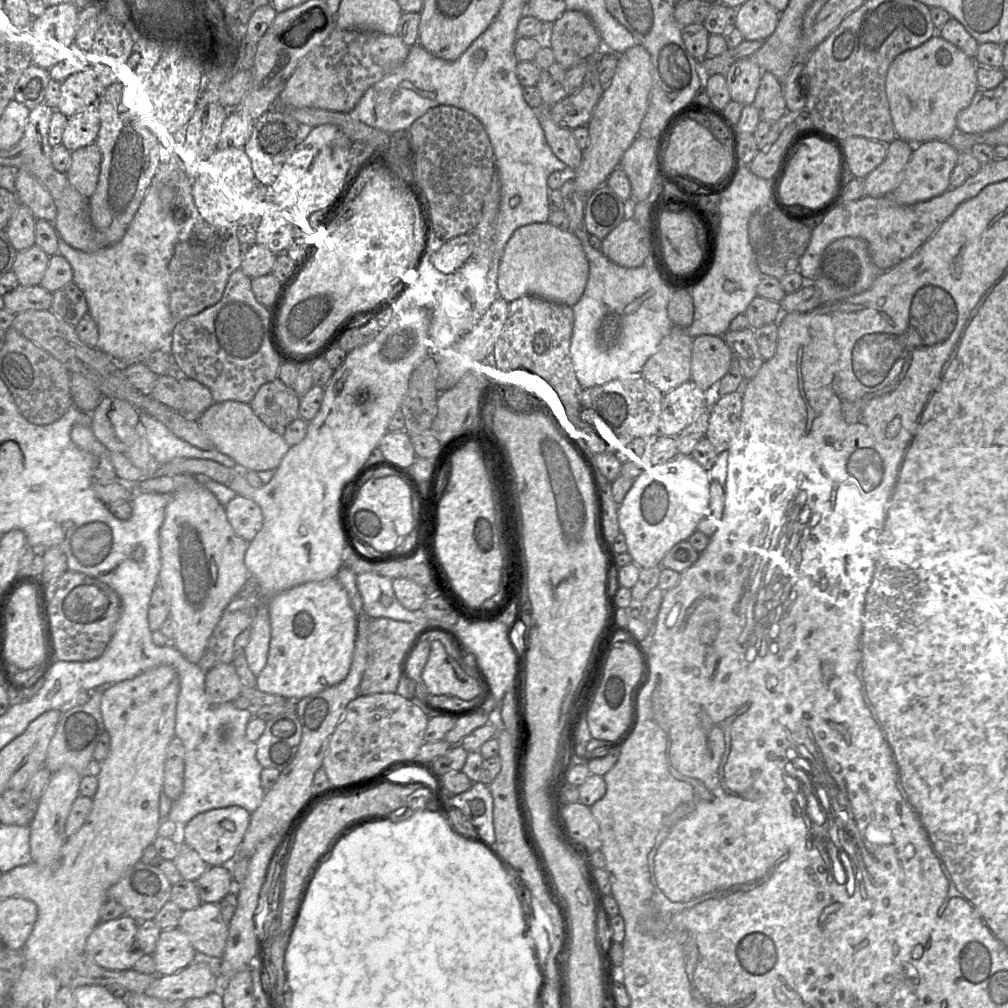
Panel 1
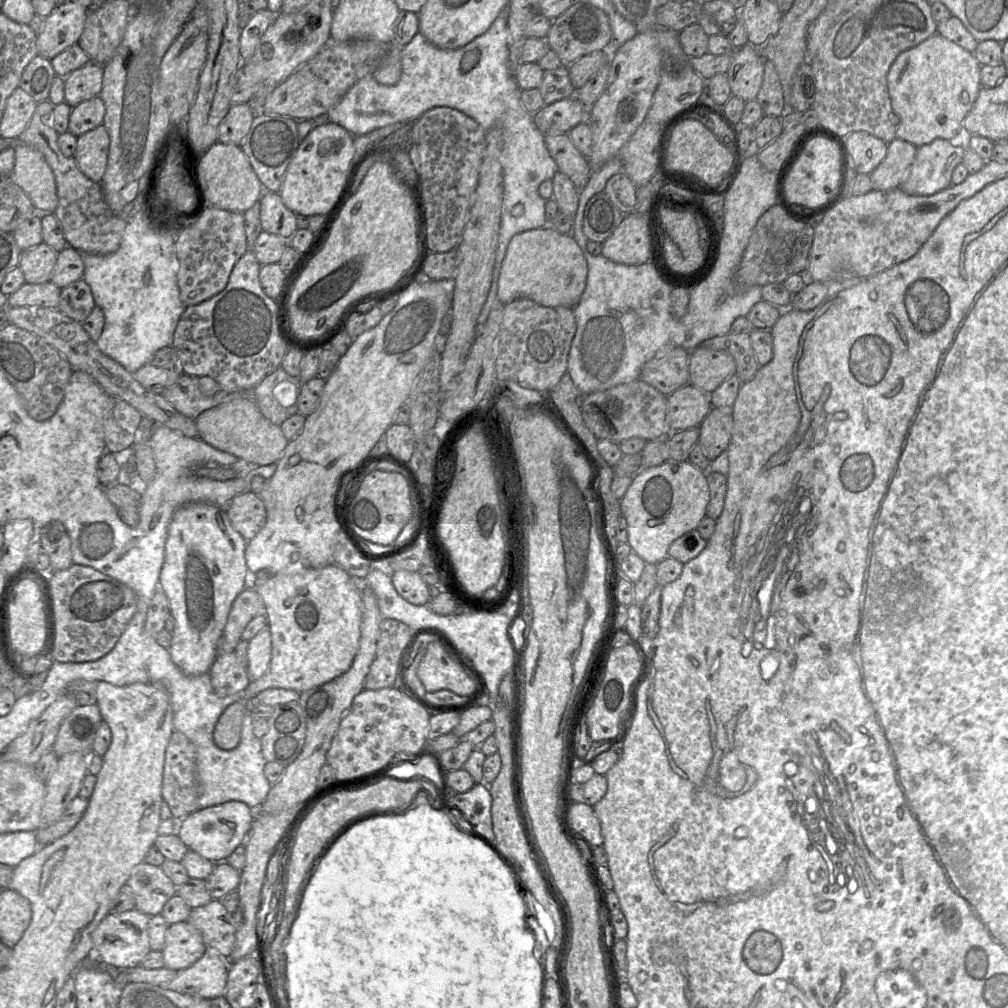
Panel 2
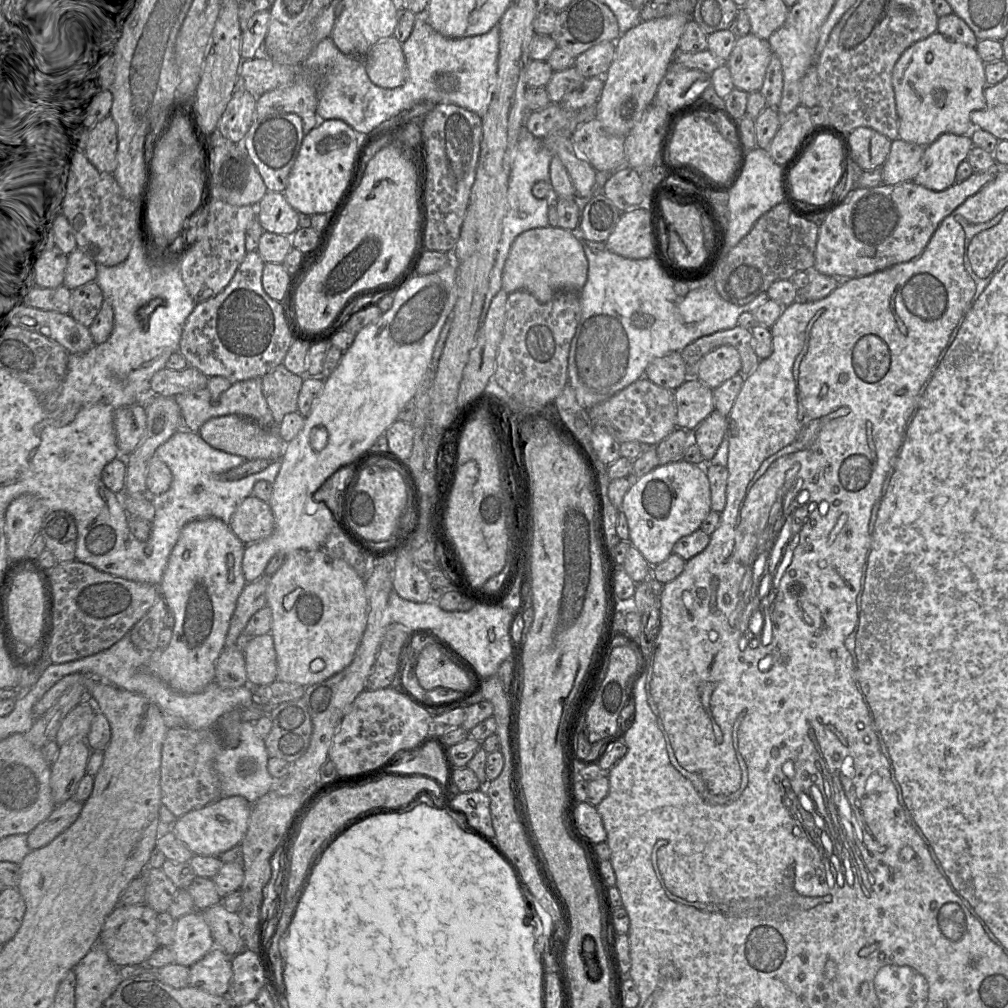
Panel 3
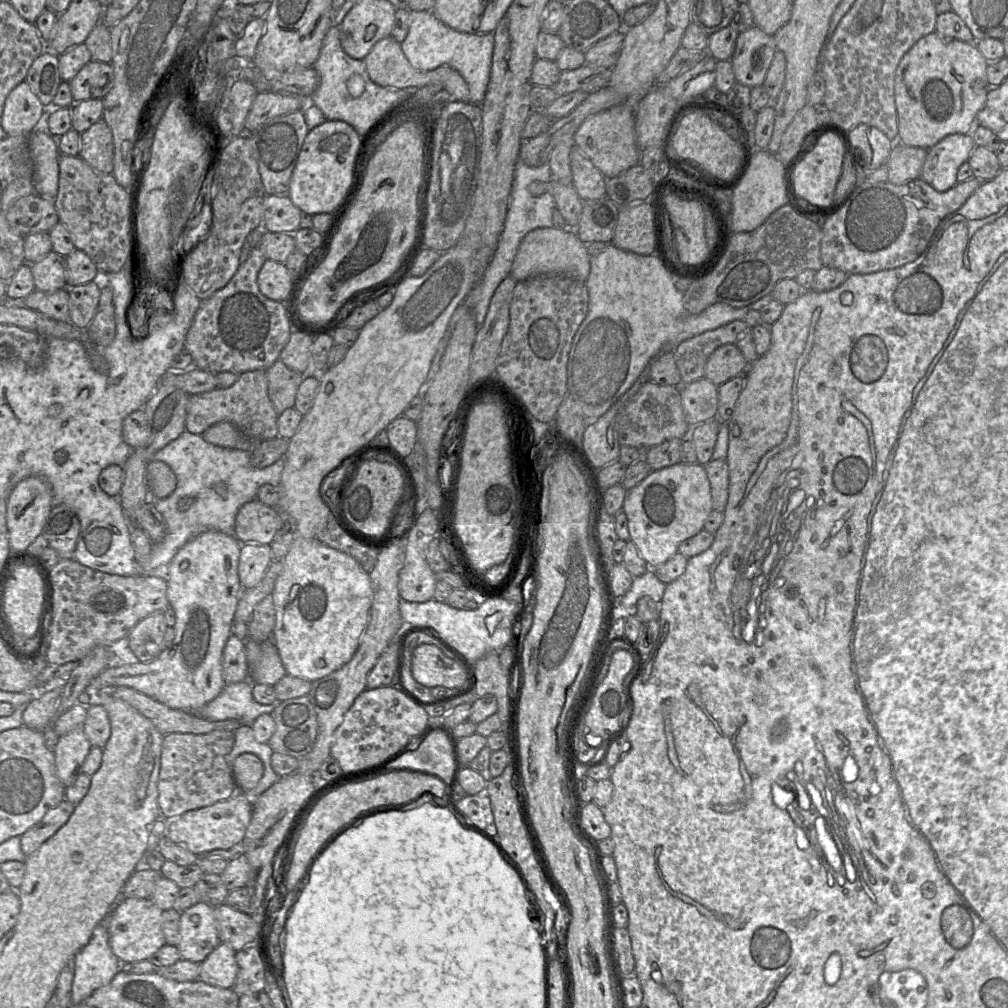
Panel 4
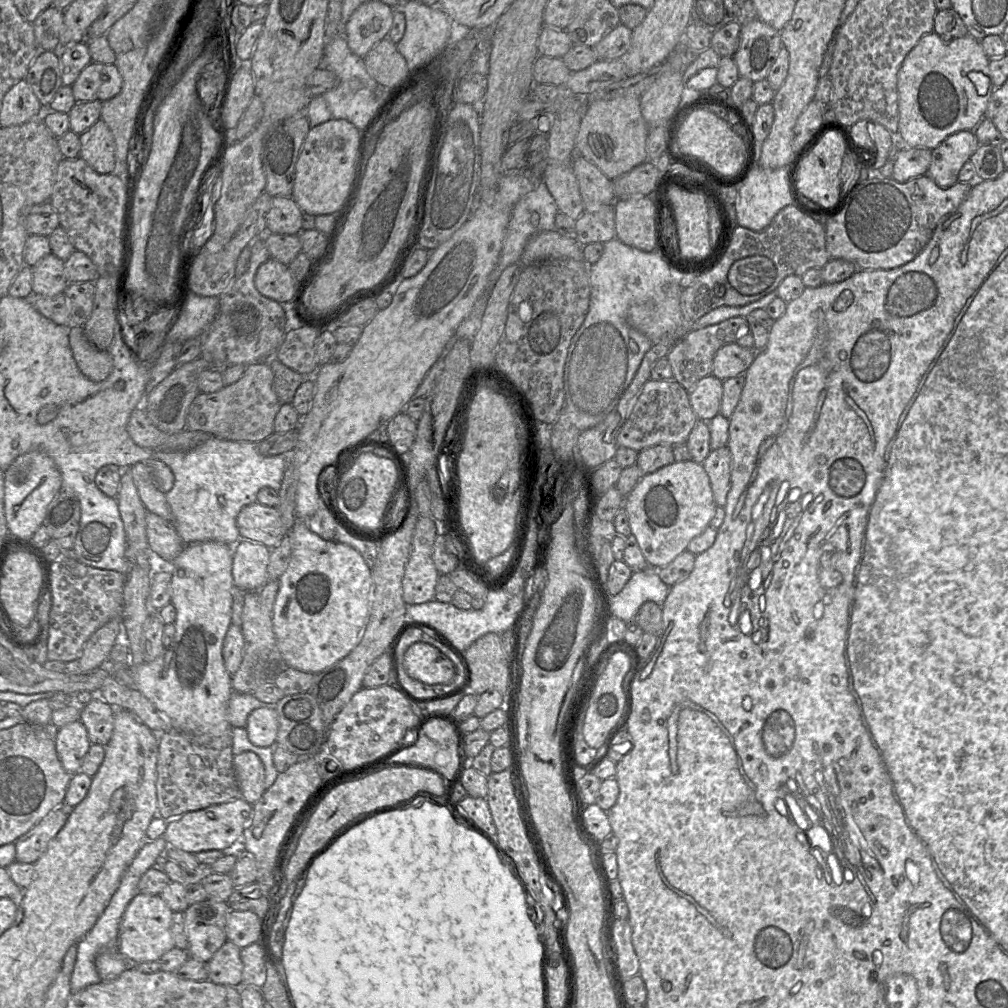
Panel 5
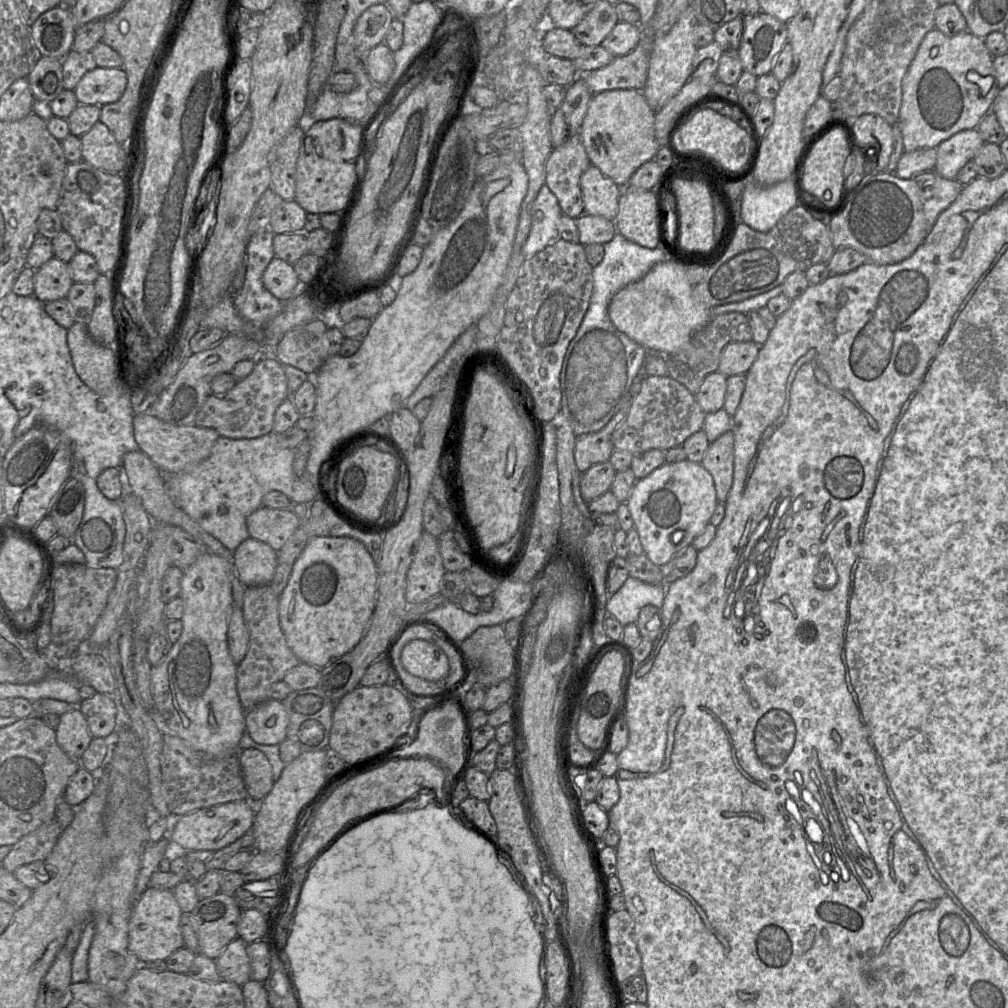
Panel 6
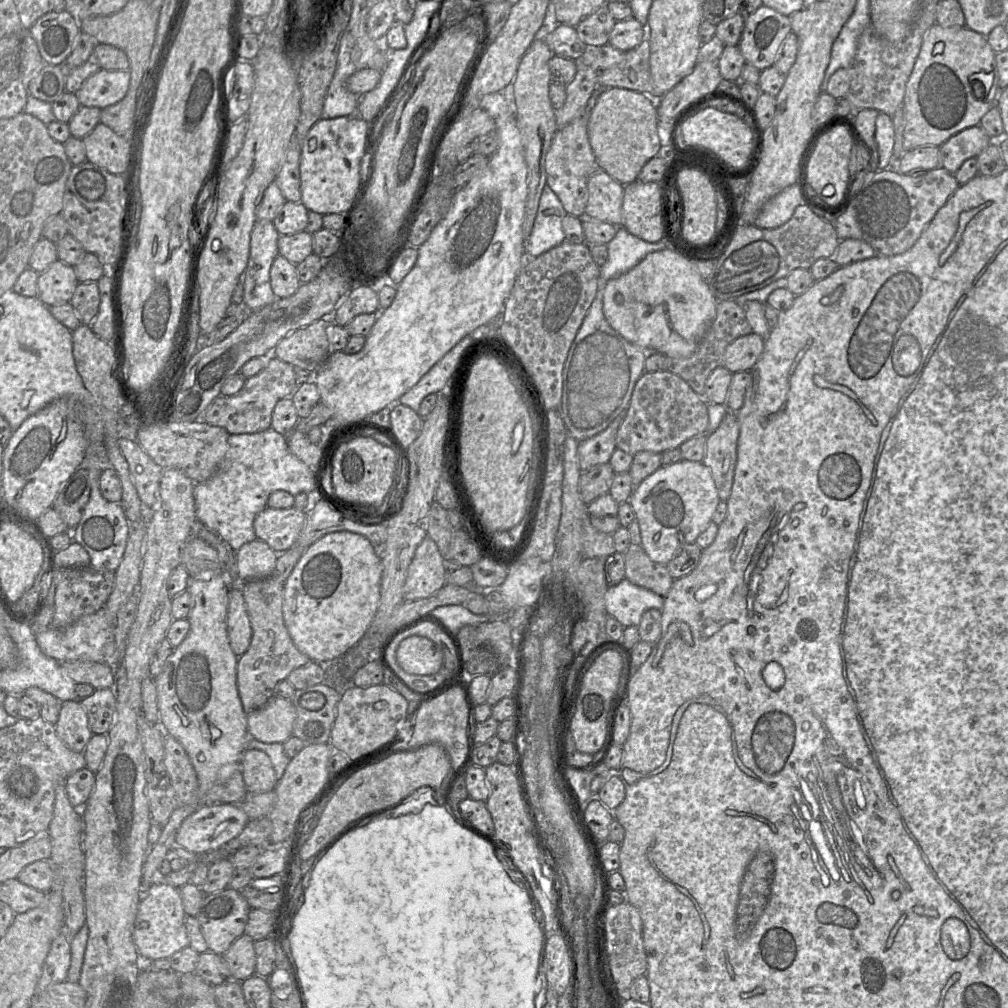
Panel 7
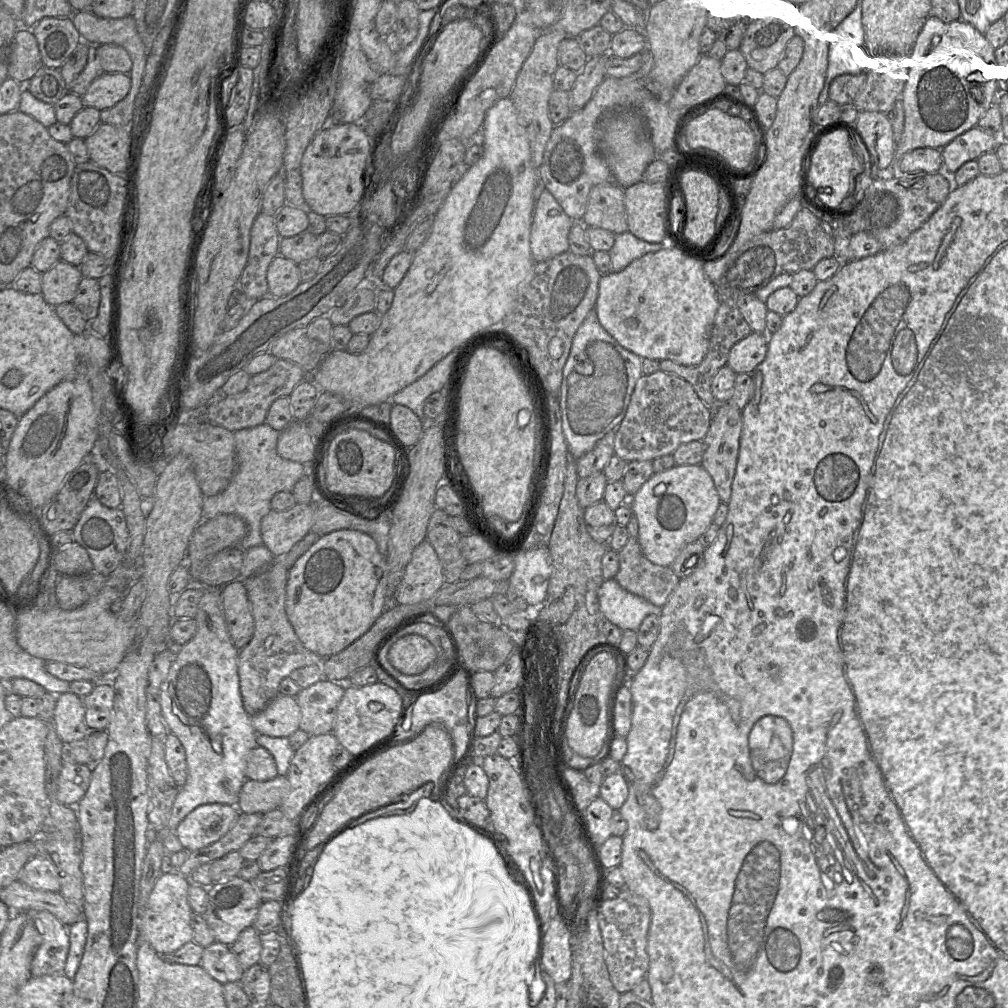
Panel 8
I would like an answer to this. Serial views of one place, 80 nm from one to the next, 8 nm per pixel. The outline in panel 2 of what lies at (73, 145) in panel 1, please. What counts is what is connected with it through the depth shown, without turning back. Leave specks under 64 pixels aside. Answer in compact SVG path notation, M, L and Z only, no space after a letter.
M100 96L81 102L72 108L68 131L79 137L103 124L105 113L105 104Z

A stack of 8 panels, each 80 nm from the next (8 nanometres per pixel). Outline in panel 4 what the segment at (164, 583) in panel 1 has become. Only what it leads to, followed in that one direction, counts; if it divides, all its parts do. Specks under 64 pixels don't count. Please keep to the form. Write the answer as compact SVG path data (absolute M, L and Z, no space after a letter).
M215 530L201 533L189 540L164 570L169 607L176 615L175 637L171 645L164 648L160 655L150 662L106 667L94 678L90 687L96 690L118 686L129 687L171 709L190 713L198 712L205 704L215 699L226 685L223 677L222 654L232 634L234 615L243 590L238 576L241 545L235 536Z

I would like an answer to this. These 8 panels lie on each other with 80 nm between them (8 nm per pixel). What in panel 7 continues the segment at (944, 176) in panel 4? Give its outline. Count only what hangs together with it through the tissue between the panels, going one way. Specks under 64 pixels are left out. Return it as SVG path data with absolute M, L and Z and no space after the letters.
M980 125L966 128L953 135L940 149L941 166L954 174L964 161L976 158L992 142Z

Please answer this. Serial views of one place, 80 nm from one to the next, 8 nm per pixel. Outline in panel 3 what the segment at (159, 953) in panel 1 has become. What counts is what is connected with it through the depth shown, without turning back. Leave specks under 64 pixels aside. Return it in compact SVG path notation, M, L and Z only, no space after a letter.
M194 910L176 920L172 943L170 946L165 947L170 947L174 957L174 963L191 967L215 947L215 942L202 913Z

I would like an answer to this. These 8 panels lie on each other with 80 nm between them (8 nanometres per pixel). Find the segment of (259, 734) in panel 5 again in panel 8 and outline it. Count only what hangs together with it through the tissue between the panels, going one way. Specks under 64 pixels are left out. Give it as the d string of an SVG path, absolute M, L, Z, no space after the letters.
M278 694L251 721L257 734L289 738L300 727L301 710L294 696Z

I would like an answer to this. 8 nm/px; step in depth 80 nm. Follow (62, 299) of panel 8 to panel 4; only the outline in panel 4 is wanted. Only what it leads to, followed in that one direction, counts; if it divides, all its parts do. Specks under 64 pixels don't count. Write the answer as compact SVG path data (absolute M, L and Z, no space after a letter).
M50 251L30 266L35 290L53 292L66 287L65 257Z

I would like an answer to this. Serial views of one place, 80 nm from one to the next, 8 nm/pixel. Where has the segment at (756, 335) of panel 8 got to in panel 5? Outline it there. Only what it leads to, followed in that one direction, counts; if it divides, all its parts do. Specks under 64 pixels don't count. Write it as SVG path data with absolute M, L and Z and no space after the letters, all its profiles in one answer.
M736 343L722 346L714 357L712 375L721 381L744 375L756 352L754 348L746 348Z

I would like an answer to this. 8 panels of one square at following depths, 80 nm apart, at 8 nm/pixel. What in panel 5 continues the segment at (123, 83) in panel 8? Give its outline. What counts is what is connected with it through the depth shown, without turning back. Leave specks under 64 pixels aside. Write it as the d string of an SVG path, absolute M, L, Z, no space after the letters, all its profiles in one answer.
M91 62L73 83L72 91L76 102L107 101L118 95L123 78L115 64Z

